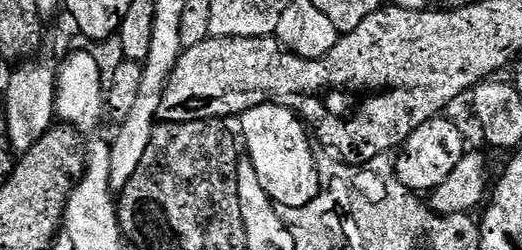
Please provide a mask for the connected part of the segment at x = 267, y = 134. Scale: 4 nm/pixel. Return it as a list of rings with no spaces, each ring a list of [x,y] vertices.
[[[261,105],[243,113],[240,124],[245,156],[256,167],[256,175],[260,175],[264,191],[268,191],[275,205],[283,210],[301,211],[308,196],[306,169],[312,159],[312,149],[308,141],[310,137],[302,118],[279,105]]]

